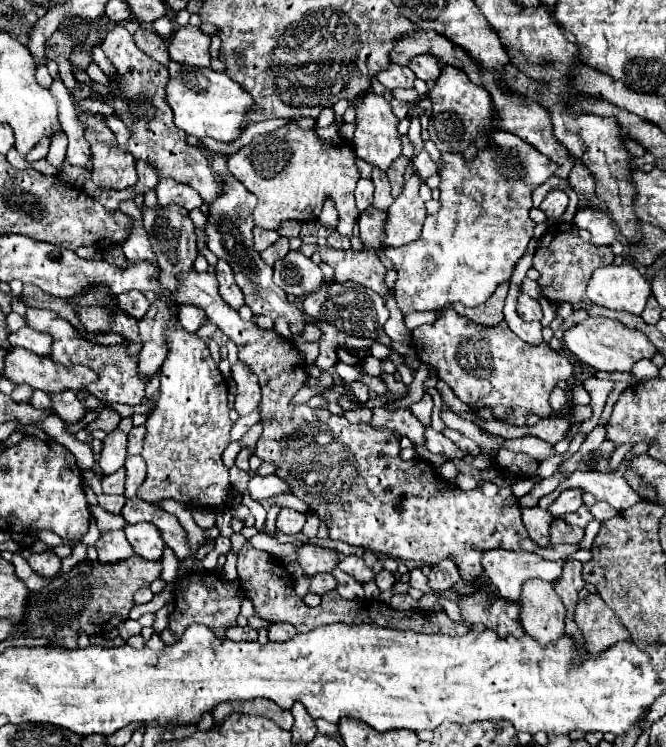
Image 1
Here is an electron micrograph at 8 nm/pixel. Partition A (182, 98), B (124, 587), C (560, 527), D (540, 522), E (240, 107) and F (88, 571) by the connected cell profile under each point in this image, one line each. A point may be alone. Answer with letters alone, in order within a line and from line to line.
A E
B F
C
D

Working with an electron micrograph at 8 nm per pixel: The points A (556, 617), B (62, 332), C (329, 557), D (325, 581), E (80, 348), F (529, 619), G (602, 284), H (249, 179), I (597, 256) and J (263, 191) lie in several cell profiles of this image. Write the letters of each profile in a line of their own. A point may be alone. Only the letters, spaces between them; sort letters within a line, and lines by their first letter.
A F
B E
C
D
G
H J
I

